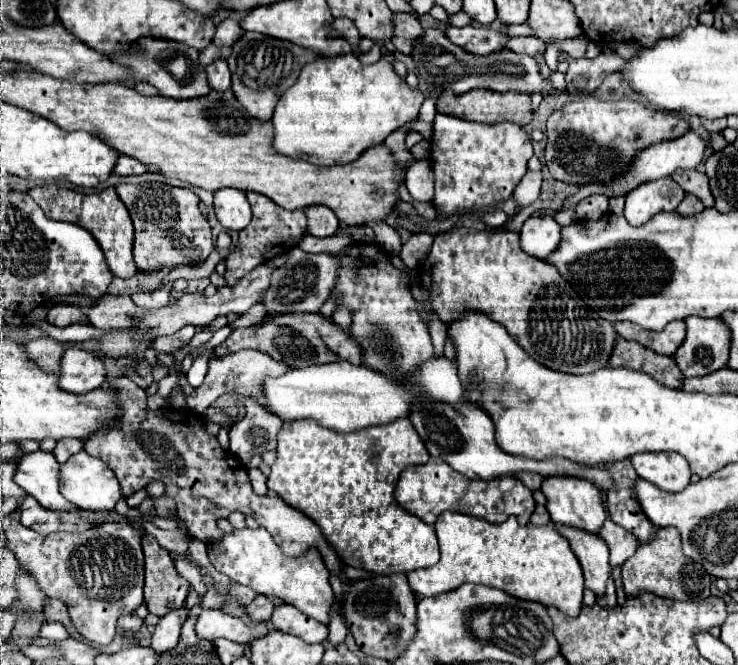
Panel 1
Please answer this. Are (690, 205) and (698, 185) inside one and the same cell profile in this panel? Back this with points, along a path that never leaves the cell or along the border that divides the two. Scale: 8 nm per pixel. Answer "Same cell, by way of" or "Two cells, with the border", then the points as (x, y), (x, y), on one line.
Two cells, with the border (686, 194), (693, 194), (694, 196), (697, 196), (702, 201), (702, 204), (704, 204), (705, 208)

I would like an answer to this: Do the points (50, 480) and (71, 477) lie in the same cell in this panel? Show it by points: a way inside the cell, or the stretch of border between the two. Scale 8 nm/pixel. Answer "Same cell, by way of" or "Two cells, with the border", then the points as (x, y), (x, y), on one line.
Two cells, with the border (61, 464), (60, 492), (64, 495), (64, 498), (67, 498), (72, 504), (75, 504), (75, 506), (79, 509), (85, 509), (86, 511), (99, 511)

